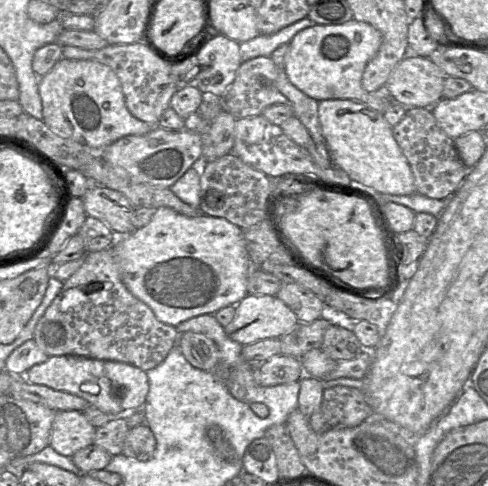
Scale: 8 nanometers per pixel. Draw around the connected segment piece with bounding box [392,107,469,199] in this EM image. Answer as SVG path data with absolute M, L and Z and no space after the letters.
M407 109L402 120L392 127L392 133L409 163L416 193L433 199L449 199L451 192L465 179L469 169L461 162L454 139L437 125L431 109Z

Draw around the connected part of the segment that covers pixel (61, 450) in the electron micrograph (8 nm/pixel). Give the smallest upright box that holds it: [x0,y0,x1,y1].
[49,411,96,457]

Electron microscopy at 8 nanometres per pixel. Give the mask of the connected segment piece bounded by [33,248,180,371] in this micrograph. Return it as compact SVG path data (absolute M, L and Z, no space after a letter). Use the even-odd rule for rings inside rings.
M112 248L86 253L80 268L66 281L58 295L46 309L34 329L33 339L50 356L80 356L99 360L118 361L144 371L155 368L178 344L176 326L159 321L153 311L133 296L122 281Z

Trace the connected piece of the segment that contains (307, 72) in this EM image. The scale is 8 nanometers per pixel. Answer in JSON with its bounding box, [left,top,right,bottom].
[284,20,393,113]

